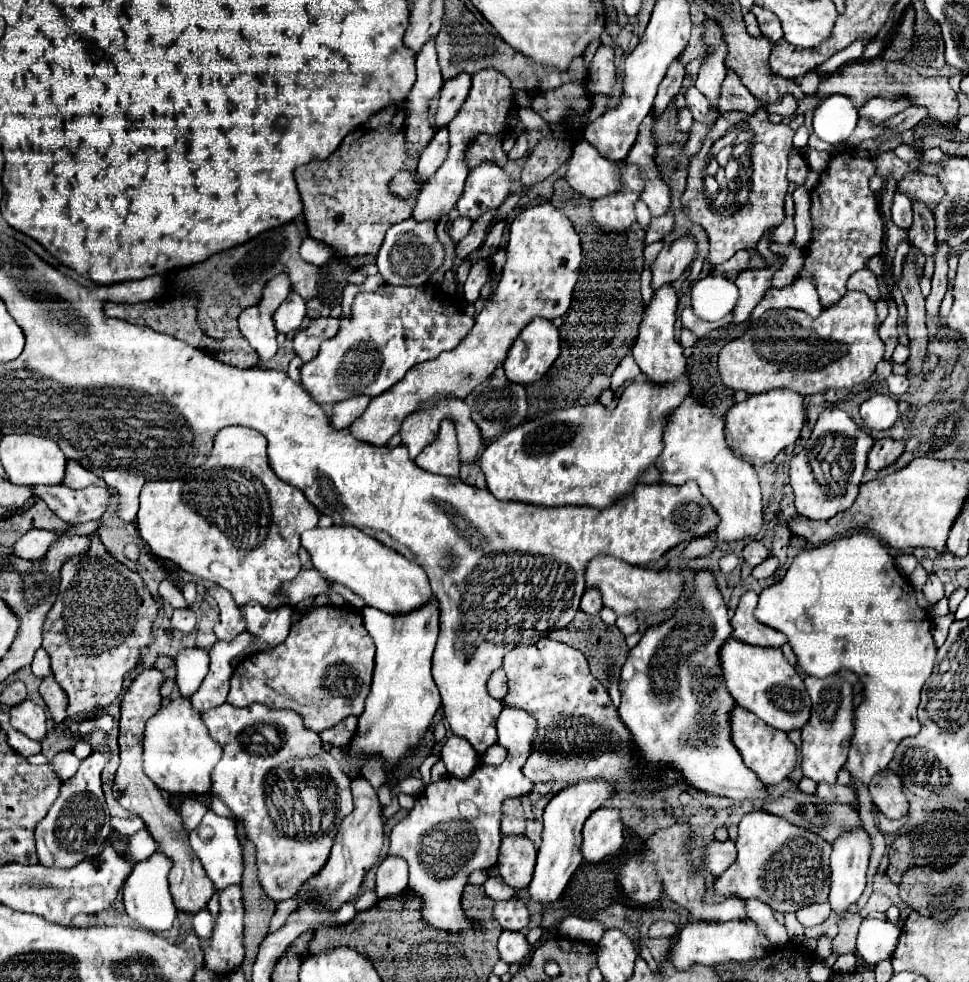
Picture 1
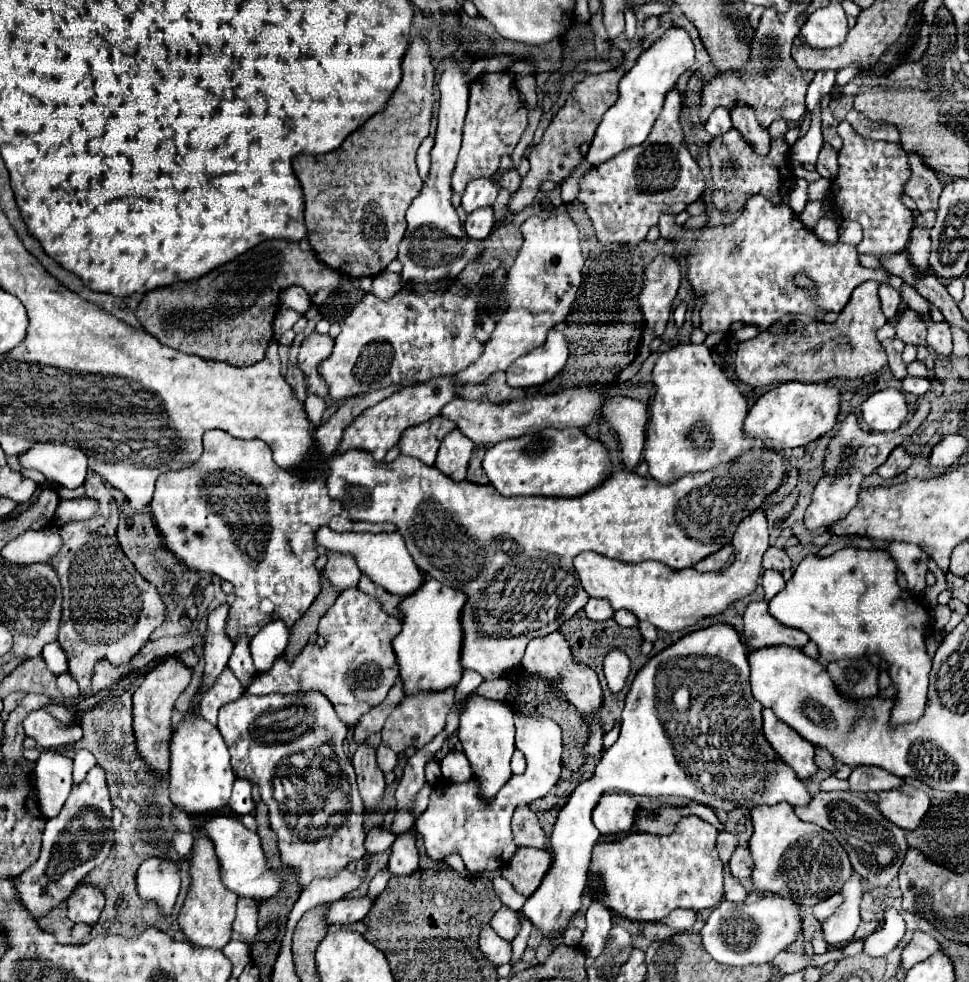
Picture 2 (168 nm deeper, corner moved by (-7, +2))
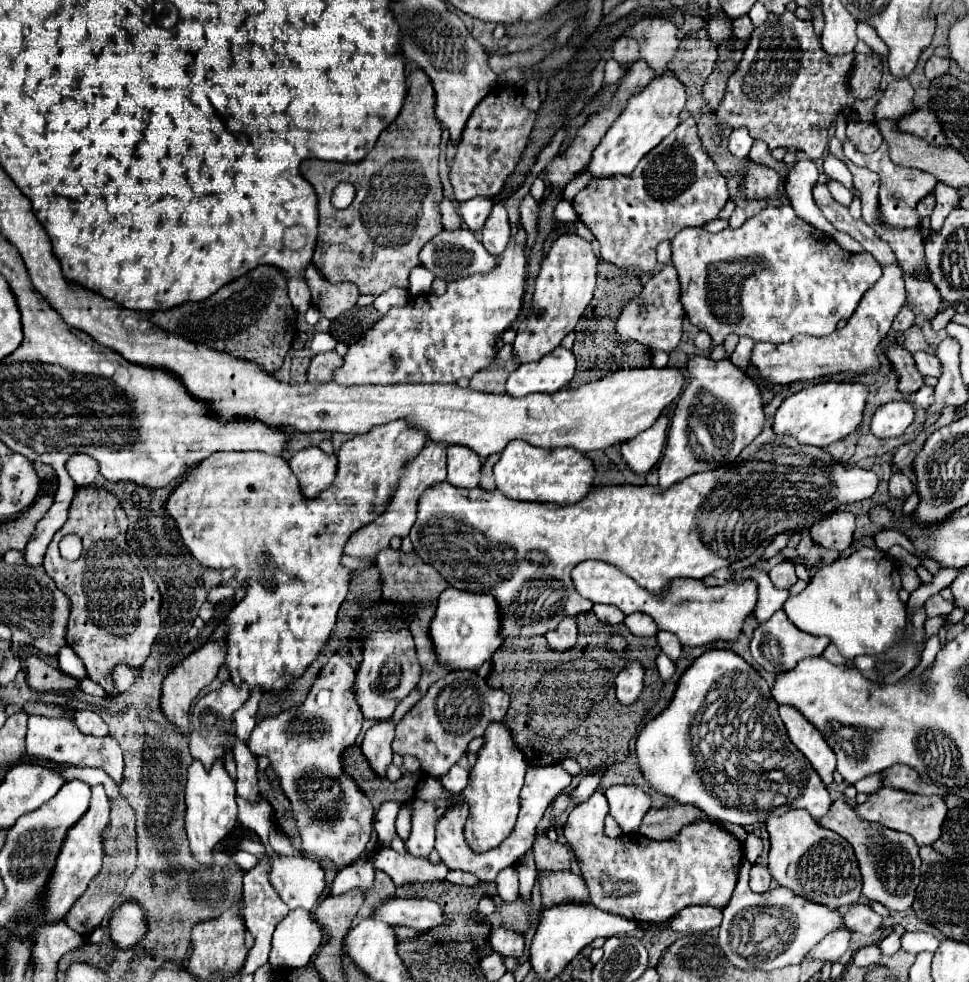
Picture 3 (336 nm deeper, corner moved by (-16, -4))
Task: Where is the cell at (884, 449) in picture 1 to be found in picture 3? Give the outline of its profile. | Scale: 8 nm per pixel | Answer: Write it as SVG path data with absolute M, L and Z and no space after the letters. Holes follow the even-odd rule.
M894 470L892 478L890 478L890 486L888 486L890 496L896 498L896 500L906 500L906 498L912 494L912 490L914 490L912 480L910 480L904 472Z

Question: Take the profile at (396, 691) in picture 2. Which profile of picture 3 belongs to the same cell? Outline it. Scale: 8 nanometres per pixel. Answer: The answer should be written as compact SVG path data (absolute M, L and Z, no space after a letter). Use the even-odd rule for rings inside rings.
M386 548L386 550L378 552L376 566L382 572L382 582L384 582L382 594L384 594L384 598L412 598L410 602L406 602L406 608L410 610L410 632L412 632L412 636L416 640L416 652L418 652L418 658L420 658L420 664L422 664L422 678L420 678L418 686L394 710L392 720L400 722L400 718L426 694L428 686L434 684L438 678L442 678L444 674L450 672L450 668L438 660L436 652L434 652L434 646L432 646L432 638L430 638L430 622L432 622L434 612L436 612L438 596L442 594L442 590L448 588L448 582L440 576L440 572L436 568L432 568L430 564L426 564L414 552L404 554L402 550Z

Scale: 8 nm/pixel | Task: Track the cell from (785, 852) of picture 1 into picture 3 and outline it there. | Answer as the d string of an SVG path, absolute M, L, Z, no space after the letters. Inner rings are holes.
M790 810L782 816L768 816L770 834L768 870L772 878L812 902L828 908L852 906L862 896L862 876L852 846L836 832L822 828L806 810Z

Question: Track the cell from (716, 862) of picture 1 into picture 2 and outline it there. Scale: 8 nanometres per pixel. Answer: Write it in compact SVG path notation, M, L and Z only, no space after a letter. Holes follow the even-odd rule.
M737 846L735 852L733 852L733 856L731 856L731 860L729 860L729 868L731 868L731 874L737 880L749 878L751 876L751 868L753 868L753 860L751 860L749 850Z

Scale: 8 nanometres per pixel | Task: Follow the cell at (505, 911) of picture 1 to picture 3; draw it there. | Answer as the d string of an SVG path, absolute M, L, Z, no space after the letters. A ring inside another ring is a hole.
M492 930L490 938L488 938L490 946L502 956L520 958L524 952L524 936L522 934L512 934L512 930Z

